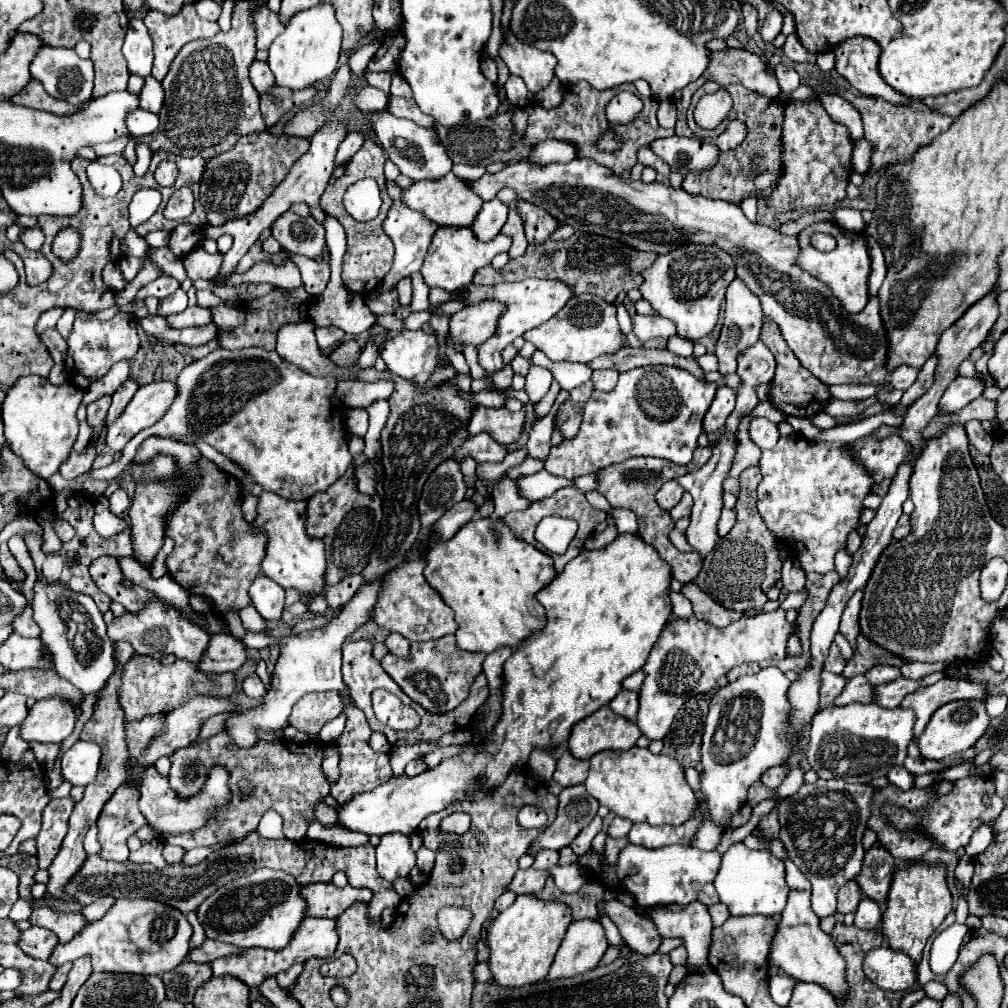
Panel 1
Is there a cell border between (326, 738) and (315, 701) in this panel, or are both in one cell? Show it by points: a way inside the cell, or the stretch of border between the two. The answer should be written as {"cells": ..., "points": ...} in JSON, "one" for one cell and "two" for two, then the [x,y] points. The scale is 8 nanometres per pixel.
{"cells":"two","points":[[319,735],[319,731],[328,722],[331,722],[332,720],[334,720],[334,718],[337,718],[342,713]]}

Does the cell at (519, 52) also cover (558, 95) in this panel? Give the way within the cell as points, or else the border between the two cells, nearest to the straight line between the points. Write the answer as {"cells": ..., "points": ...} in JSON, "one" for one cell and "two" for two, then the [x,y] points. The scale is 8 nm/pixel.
{"cells":"two","points":[[533,97],[536,94],[538,94],[538,92],[542,92],[542,90],[545,90],[555,77]]}

